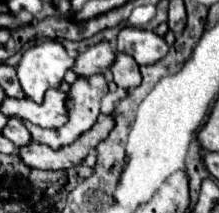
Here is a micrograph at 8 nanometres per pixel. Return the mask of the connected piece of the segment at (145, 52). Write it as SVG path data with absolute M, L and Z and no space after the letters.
M123 28L117 38L117 52L125 52L137 60L137 64L155 64L167 54L167 42L155 32L141 28Z

